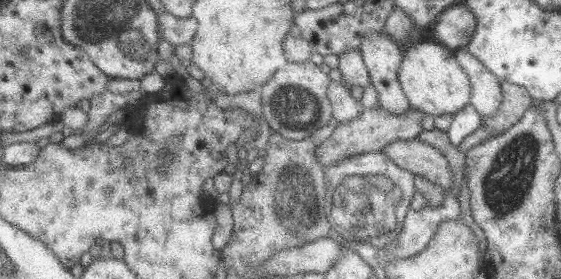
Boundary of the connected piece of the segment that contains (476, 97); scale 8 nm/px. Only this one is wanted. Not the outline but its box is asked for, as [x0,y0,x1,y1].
[454,48,501,117]

